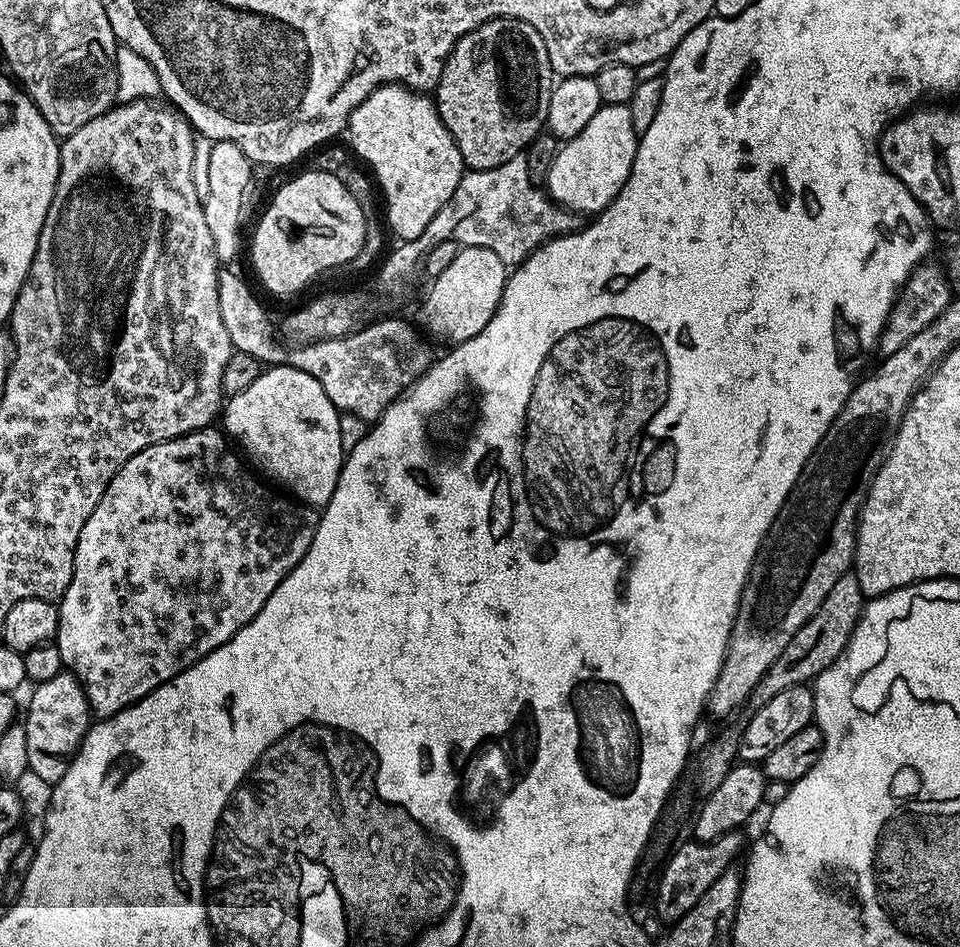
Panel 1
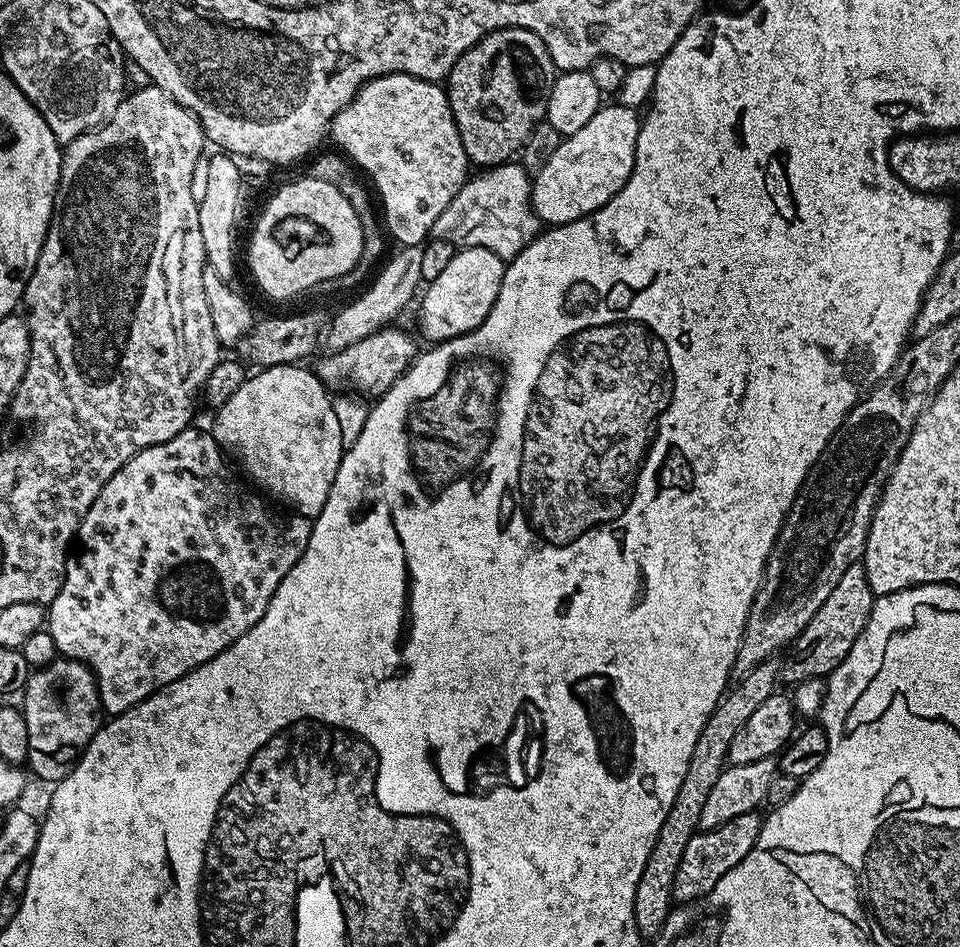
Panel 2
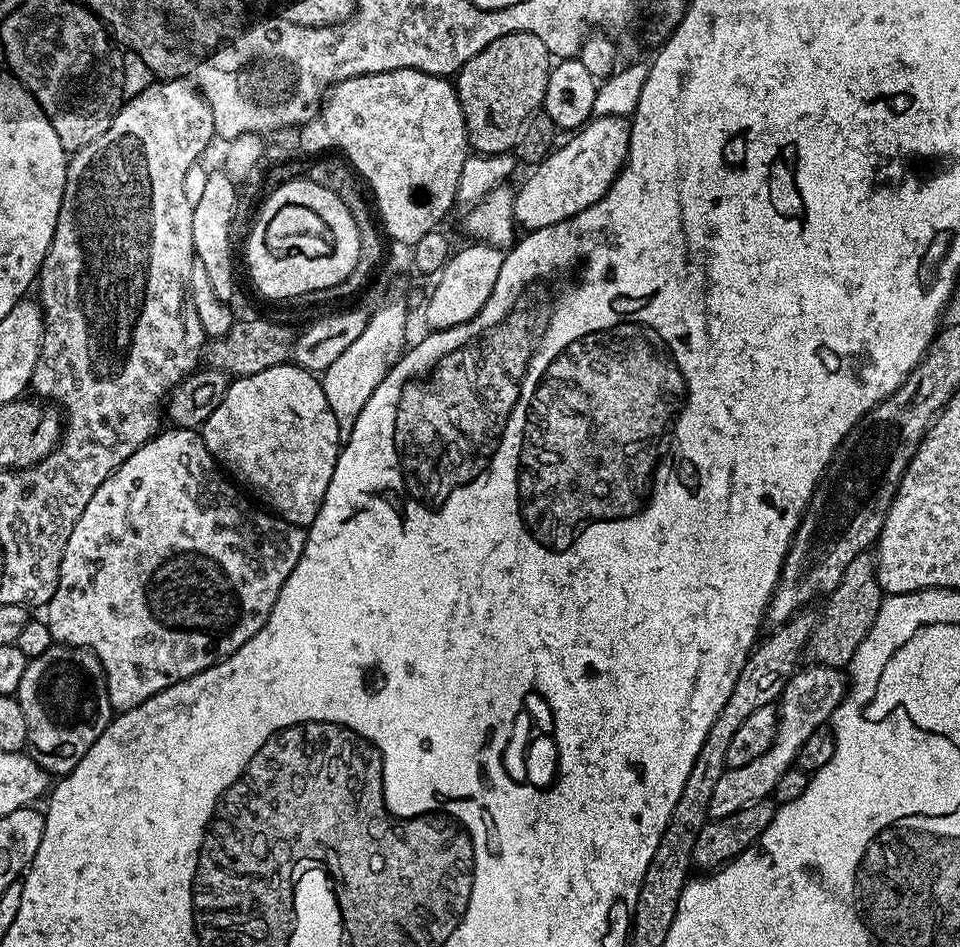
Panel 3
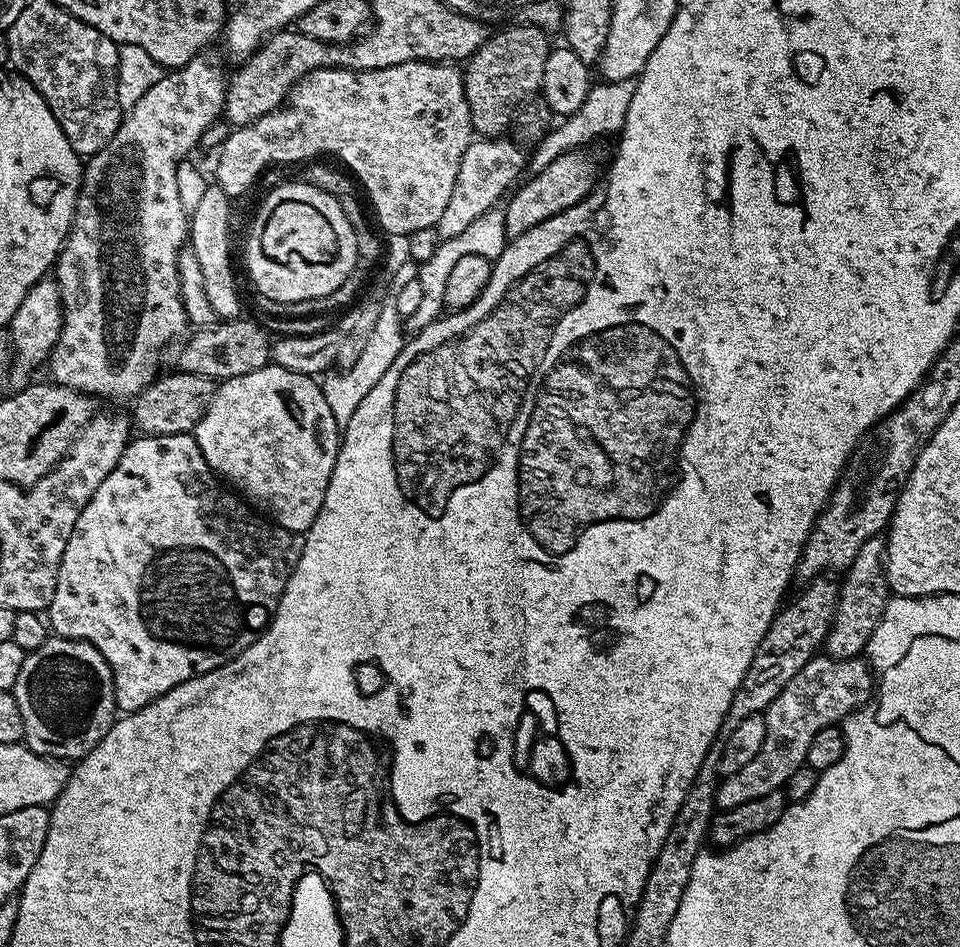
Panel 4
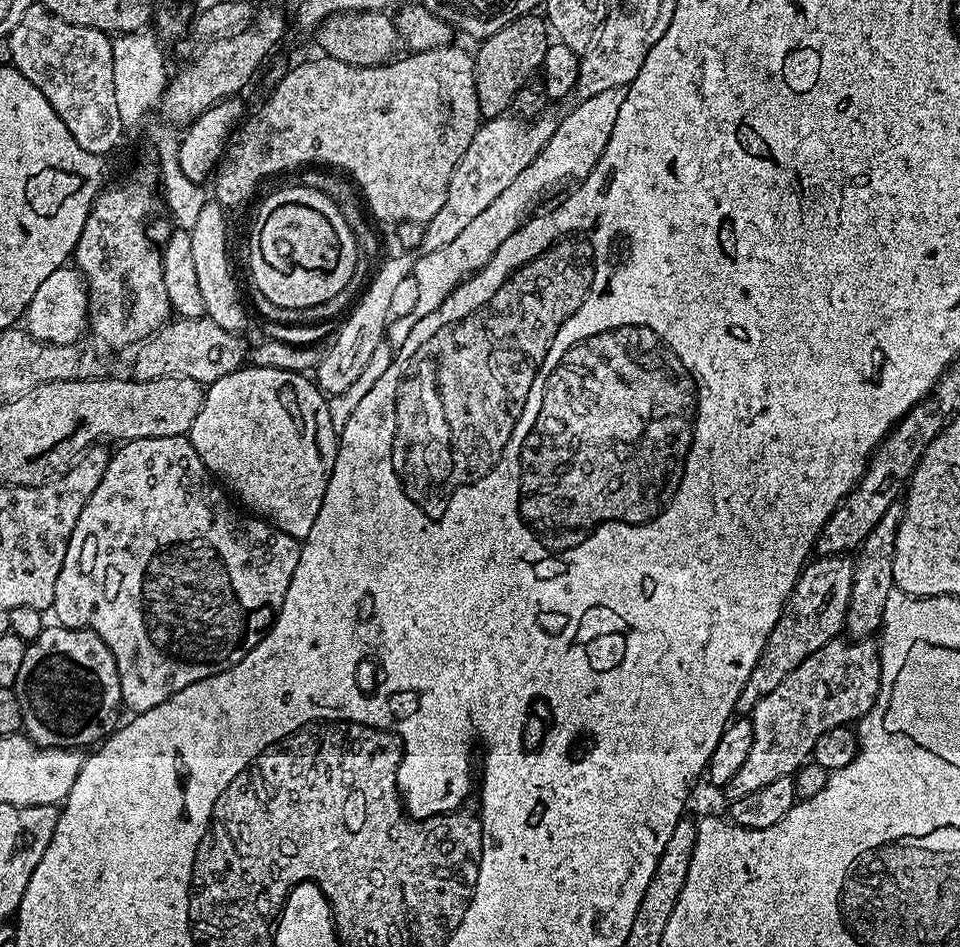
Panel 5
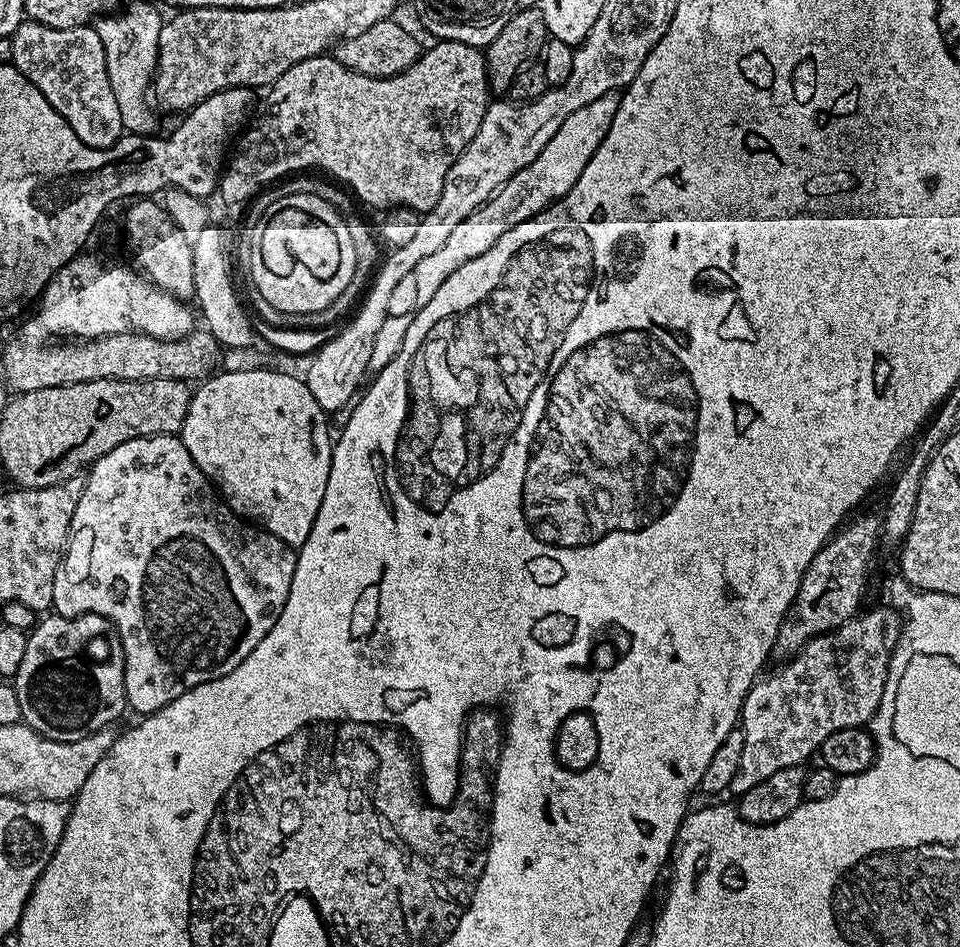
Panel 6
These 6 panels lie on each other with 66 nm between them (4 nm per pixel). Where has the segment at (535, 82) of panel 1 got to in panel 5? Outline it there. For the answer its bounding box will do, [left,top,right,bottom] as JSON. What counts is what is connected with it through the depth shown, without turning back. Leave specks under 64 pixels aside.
[475,15,550,117]

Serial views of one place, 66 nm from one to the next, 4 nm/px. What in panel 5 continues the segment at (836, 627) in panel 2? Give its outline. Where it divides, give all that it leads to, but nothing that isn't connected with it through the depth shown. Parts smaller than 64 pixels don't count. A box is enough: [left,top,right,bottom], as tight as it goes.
[844,502,904,640]

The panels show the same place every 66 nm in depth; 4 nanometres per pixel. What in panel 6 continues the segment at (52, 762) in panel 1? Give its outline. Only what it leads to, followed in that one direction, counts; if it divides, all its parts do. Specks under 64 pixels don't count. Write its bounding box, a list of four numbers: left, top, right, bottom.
[14,614,126,742]

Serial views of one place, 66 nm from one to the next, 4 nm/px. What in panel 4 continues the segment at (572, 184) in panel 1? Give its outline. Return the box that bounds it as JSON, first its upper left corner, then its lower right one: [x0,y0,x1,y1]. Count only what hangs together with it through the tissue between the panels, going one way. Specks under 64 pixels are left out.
[504,150,598,239]

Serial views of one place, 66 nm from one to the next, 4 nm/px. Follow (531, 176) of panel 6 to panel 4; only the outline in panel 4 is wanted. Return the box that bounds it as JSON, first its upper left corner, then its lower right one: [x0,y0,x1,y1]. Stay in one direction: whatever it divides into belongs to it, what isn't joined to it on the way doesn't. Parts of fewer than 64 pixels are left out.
[406,80,636,330]

